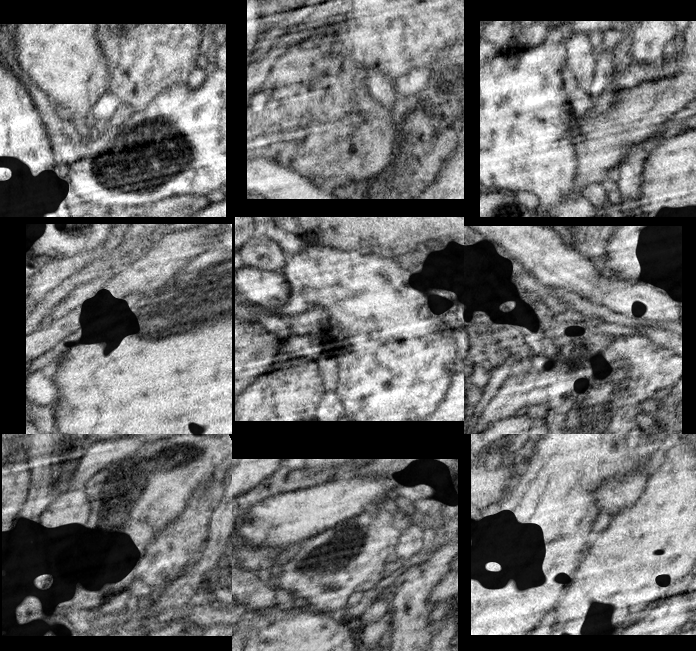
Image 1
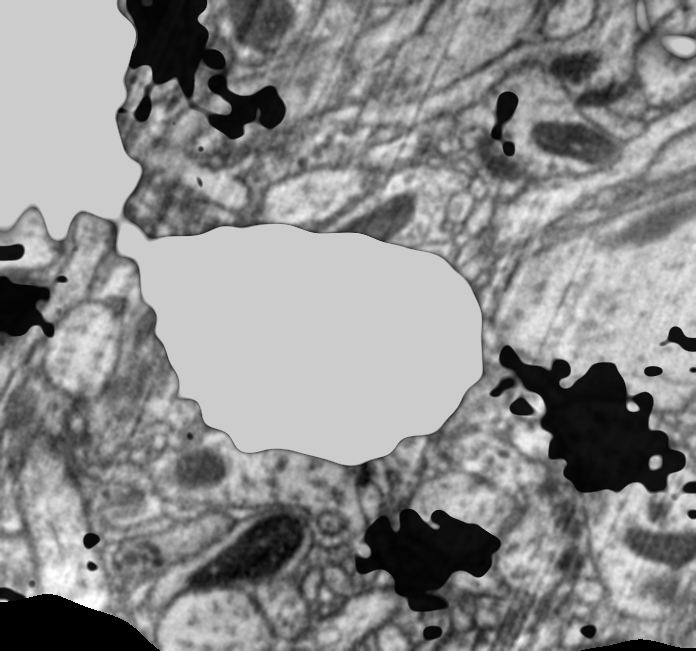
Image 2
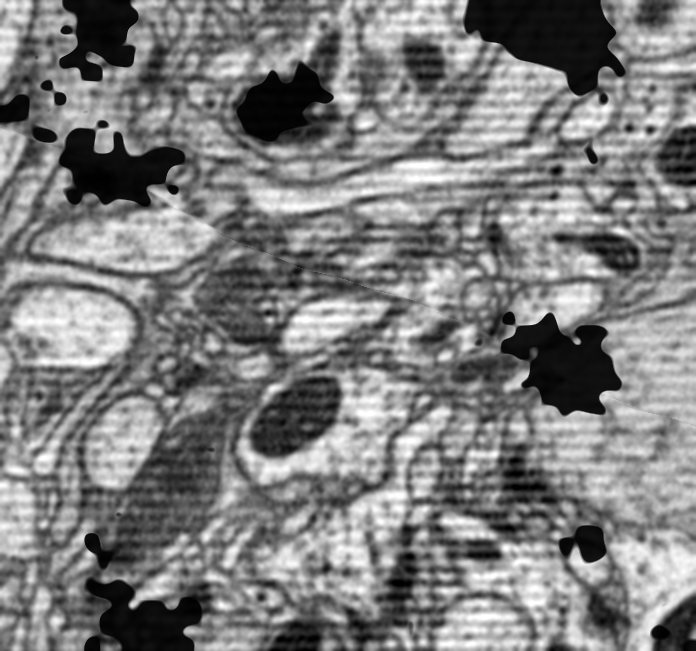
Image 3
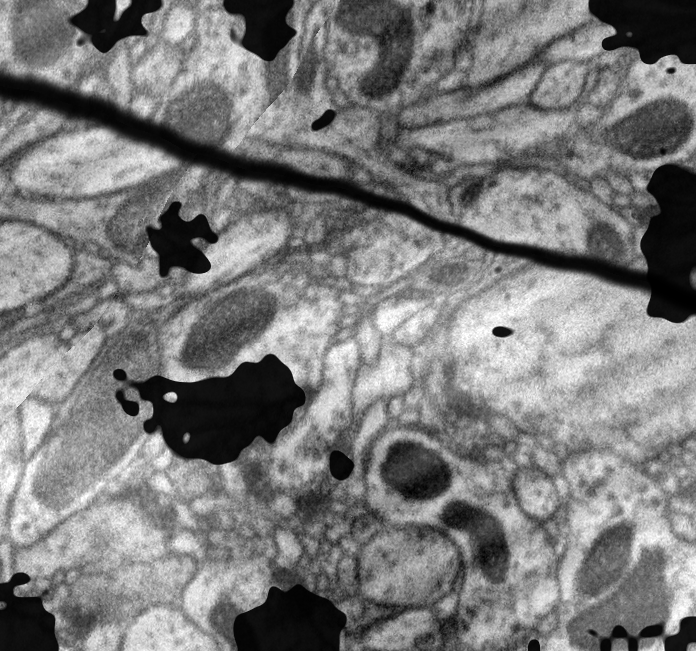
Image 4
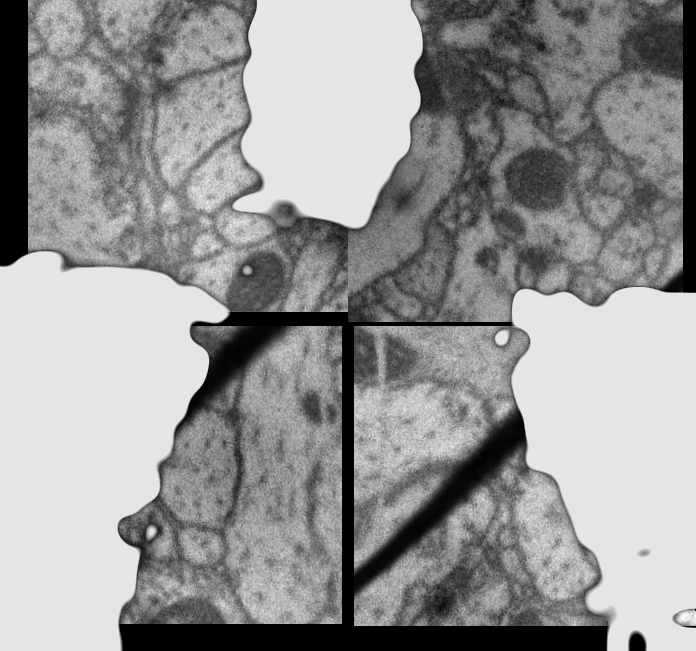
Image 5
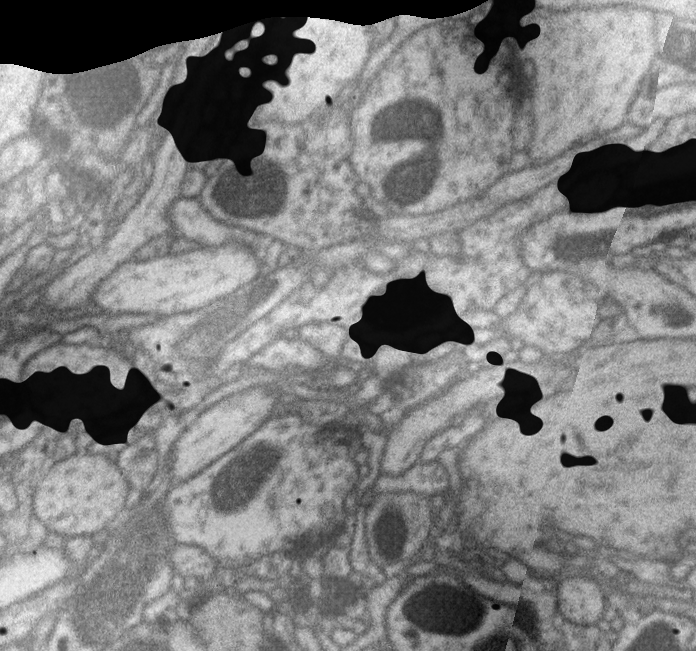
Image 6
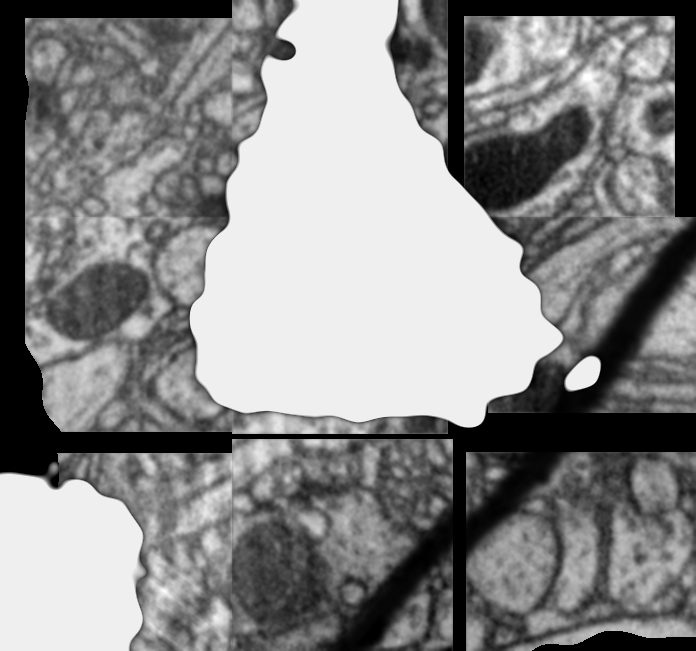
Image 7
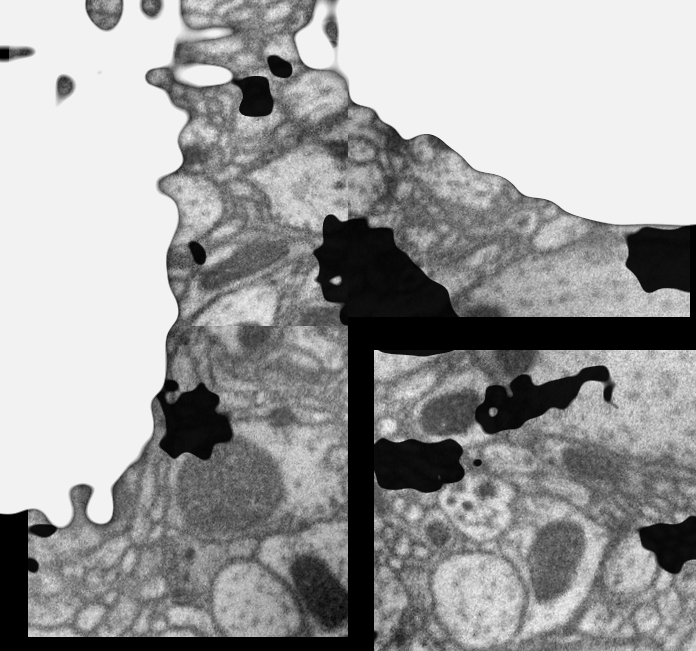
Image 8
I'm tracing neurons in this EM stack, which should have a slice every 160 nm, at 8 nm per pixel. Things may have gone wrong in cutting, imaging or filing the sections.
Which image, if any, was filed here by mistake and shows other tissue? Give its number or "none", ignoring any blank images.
5

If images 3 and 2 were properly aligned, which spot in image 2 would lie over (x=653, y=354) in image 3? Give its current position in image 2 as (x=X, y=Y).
(x=641, y=250)

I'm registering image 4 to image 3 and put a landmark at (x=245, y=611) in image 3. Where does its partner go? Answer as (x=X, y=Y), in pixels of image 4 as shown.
(x=182, y=529)

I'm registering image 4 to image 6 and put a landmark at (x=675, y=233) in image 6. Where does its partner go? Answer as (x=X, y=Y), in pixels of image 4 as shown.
(x=626, y=172)

